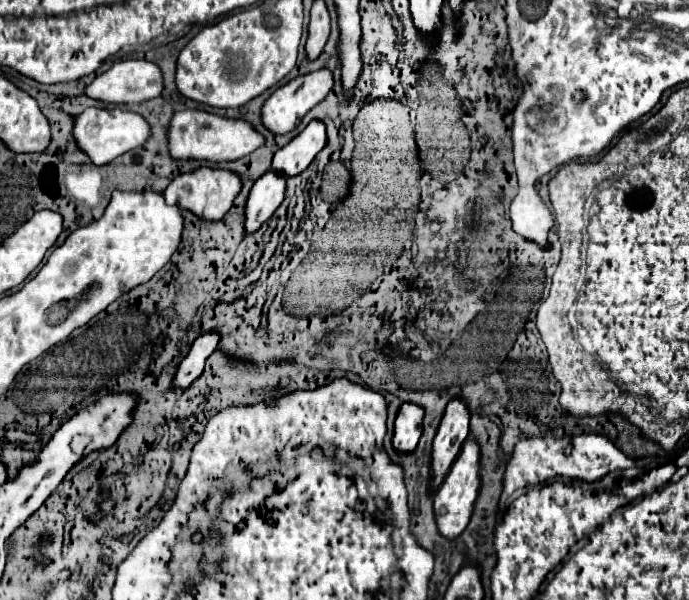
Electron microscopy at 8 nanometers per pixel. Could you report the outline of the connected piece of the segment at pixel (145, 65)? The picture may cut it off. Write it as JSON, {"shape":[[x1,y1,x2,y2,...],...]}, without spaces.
{"shape":[[123,60,99,74,85,94,109,104,139,104,161,96,163,74,155,62]]}

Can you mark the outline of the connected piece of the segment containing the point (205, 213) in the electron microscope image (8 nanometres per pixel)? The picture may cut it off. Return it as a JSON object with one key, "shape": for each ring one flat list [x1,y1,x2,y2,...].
{"shape":[[201,166,193,172,179,174,177,178,173,178,173,182,165,188,165,202,179,204,181,208,191,210,205,220,221,220,225,216,225,212,233,206,233,200,237,198,241,188,243,188,243,180,237,172,225,170,225,168]]}

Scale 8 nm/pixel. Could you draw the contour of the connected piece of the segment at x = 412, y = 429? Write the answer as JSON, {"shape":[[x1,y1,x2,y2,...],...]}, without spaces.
{"shape":[[403,404,399,408,397,420,395,420,395,434,393,434,393,446,401,452,413,452,423,430,421,430,421,422,423,422,425,410,421,410,421,406,417,404]]}

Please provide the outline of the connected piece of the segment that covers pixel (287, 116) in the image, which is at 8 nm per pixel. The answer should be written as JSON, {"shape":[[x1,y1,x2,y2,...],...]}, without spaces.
{"shape":[[321,68,317,72,309,72,305,76,297,76,293,80,289,80,287,84,283,84,281,88,277,88,269,100,265,102,263,110,261,110,261,116,263,116,263,124,265,128,269,128,273,134,287,134,289,130,293,130,301,120,303,116,315,106,319,104,327,94,329,90,333,88,333,74,331,70,327,68]]}

